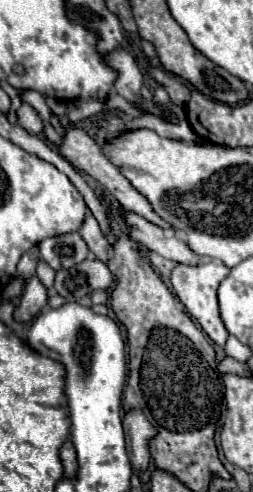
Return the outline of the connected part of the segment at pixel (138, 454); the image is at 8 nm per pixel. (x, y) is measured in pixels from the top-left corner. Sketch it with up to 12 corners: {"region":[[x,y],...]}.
{"region":[[140,408],[124,414],[126,450],[138,470],[150,462],[148,442],[156,428]]}

